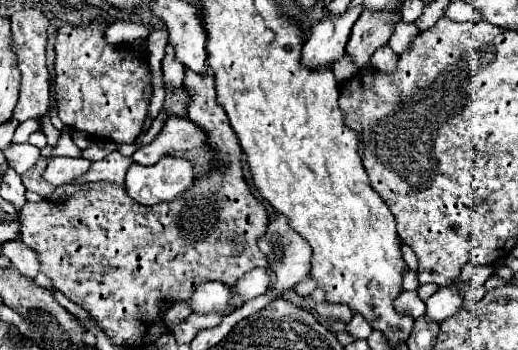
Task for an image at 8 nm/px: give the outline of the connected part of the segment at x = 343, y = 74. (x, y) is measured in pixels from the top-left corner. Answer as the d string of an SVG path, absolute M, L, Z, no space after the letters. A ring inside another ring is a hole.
M345 55L345 57L335 65L333 73L337 75L337 81L339 81L339 85L341 85L343 81L349 81L349 77L353 77L353 73L357 73L357 67L351 63L349 55Z

